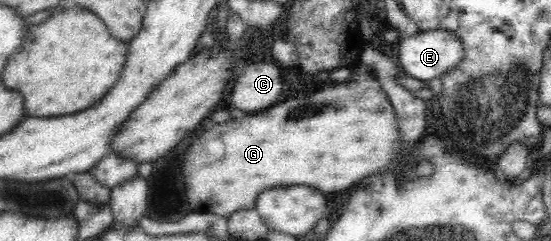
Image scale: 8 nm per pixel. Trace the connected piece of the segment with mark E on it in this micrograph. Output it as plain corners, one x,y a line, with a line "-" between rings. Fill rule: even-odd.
418,30
412,36
400,35
400,49
397,61
408,76
425,82
439,82
451,70
455,70
464,58
462,40
457,33
443,30

